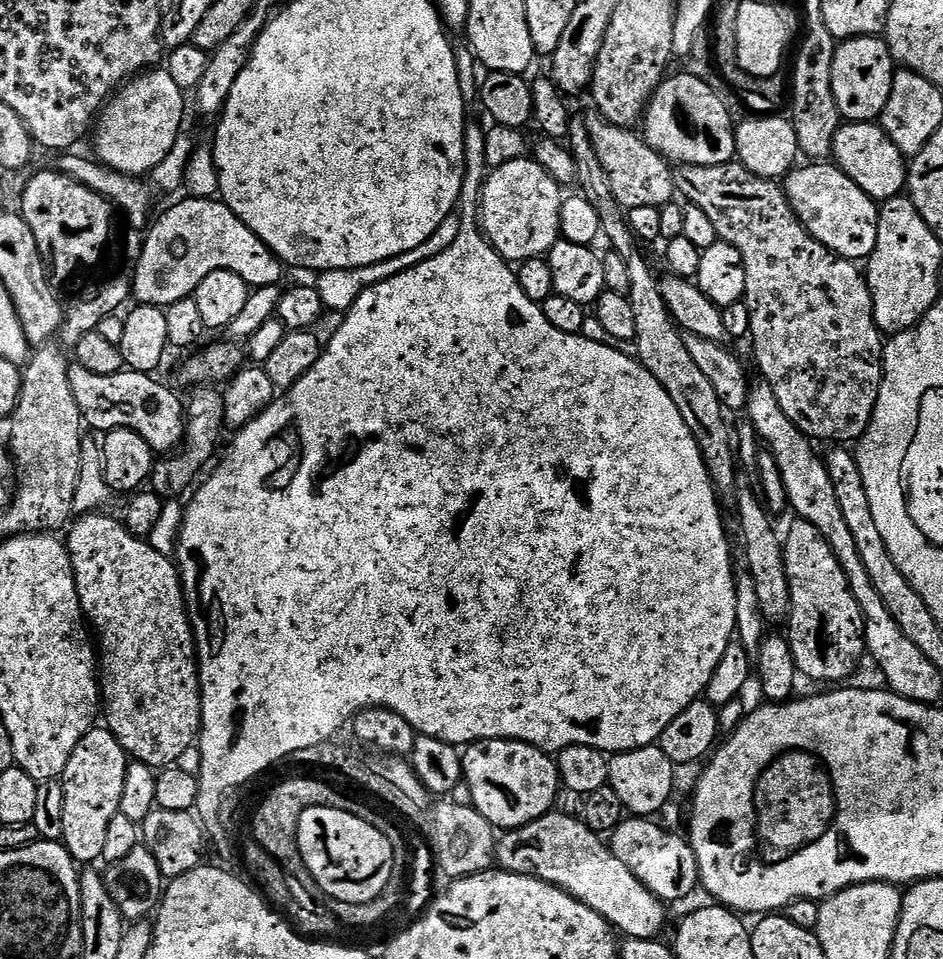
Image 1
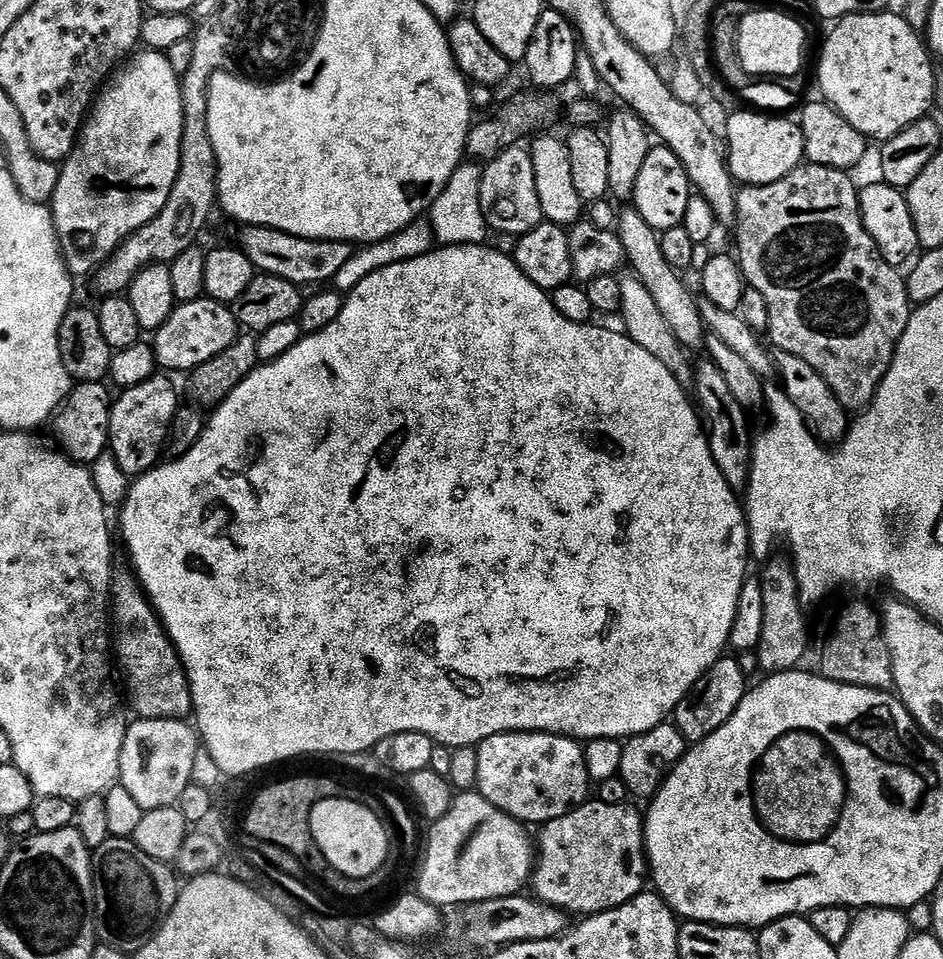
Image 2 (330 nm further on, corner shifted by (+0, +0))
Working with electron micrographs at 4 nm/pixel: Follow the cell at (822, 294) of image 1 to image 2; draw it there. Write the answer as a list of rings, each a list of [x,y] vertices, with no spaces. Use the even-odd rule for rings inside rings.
[[[804,162],[801,163],[799,168],[795,168],[793,172],[786,174],[786,178],[782,178],[778,182],[741,187],[736,194],[736,219],[734,224],[735,227],[740,227],[740,233],[736,236],[736,248],[740,251],[738,261],[747,287],[751,291],[753,288],[754,291],[760,292],[762,299],[769,300],[769,337],[767,336],[767,339],[769,341],[772,339],[777,344],[775,347],[779,351],[794,354],[798,358],[802,358],[802,362],[814,366],[814,370],[818,370],[818,374],[822,374],[822,378],[826,378],[830,390],[834,390],[838,402],[842,402],[844,408],[863,410],[872,403],[876,389],[880,387],[880,381],[888,373],[888,367],[892,365],[892,359],[896,353],[896,343],[902,338],[914,308],[909,301],[905,277],[902,275],[901,269],[890,266],[890,262],[886,262],[886,258],[882,258],[874,238],[870,238],[870,234],[862,222],[858,184],[855,184],[848,176],[851,175],[839,168],[827,168],[826,166]]]

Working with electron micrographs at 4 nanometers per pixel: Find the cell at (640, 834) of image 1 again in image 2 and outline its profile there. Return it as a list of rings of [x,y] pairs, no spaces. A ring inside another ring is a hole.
[[[597,798],[575,808],[562,818],[554,818],[549,824],[539,829],[538,855],[534,860],[534,871],[530,877],[535,899],[550,907],[563,909],[568,914],[581,912],[581,917],[595,916],[611,908],[622,906],[639,896],[646,888],[649,875],[648,858],[644,851],[644,816],[636,808],[628,808],[627,803],[607,805]]]

